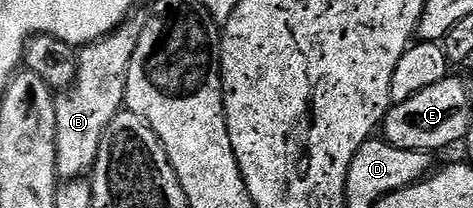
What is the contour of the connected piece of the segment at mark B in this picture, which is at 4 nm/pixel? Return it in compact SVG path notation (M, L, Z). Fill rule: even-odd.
M128 17L117 29L103 39L87 43L78 51L78 72L73 87L59 94L54 100L56 105L56 169L59 180L69 181L89 176L94 162L100 153L100 141L104 129L123 110L126 102L126 82L128 65L146 19Z

